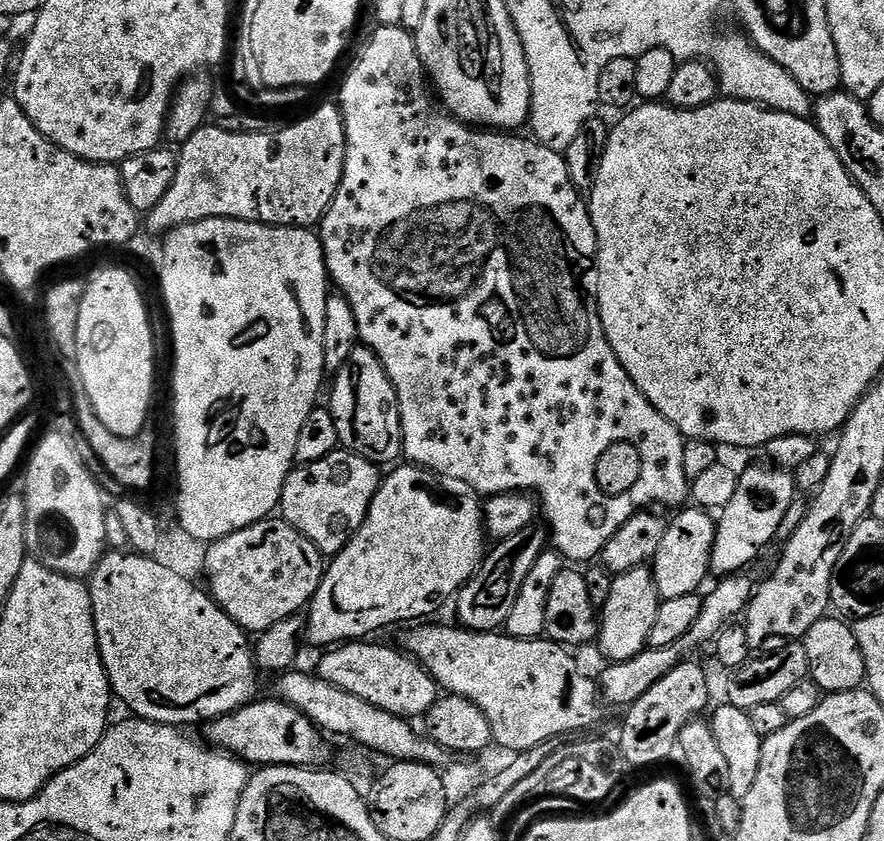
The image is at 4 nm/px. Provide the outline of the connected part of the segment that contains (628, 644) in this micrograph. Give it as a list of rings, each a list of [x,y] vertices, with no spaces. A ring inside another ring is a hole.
[[[651,567],[635,568],[621,576],[613,576],[610,598],[606,598],[598,616],[598,645],[600,644],[600,652],[605,656],[605,661],[613,664],[626,662],[649,647],[650,630],[654,630],[654,618],[658,618],[660,601],[660,591],[652,577]]]

